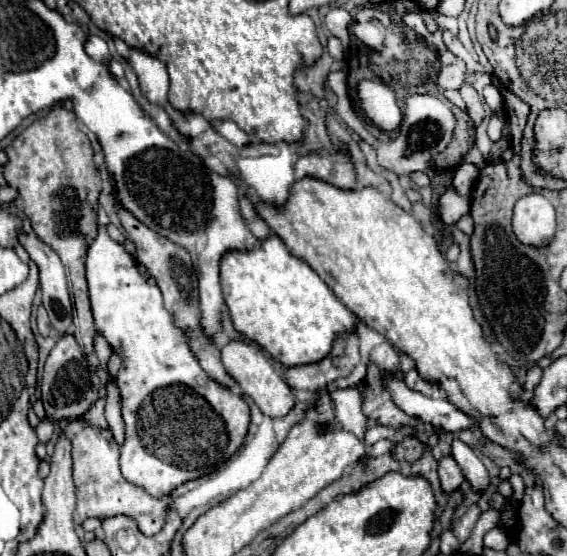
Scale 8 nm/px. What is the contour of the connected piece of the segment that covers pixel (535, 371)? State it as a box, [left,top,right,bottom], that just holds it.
[524,366,542,400]

